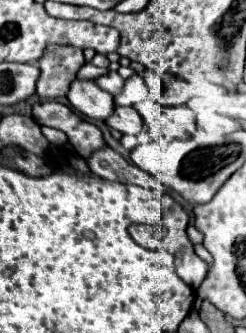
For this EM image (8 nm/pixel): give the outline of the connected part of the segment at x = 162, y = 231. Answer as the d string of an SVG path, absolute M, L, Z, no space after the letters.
M166 195L166 197L164 197L164 217L162 217L162 221L160 221L156 227L150 227L150 225L130 225L128 231L130 231L132 239L134 239L138 245L142 245L142 247L146 247L146 249L152 249L152 251L164 249L166 253L174 255L178 277L184 279L190 287L198 289L200 283L202 283L204 277L206 277L208 267L206 267L206 263L194 253L194 247L192 247L192 243L190 243L190 239L188 239L188 233L186 233L188 219L190 219L190 217L188 217L188 213L182 209L182 205L176 203L170 195Z

